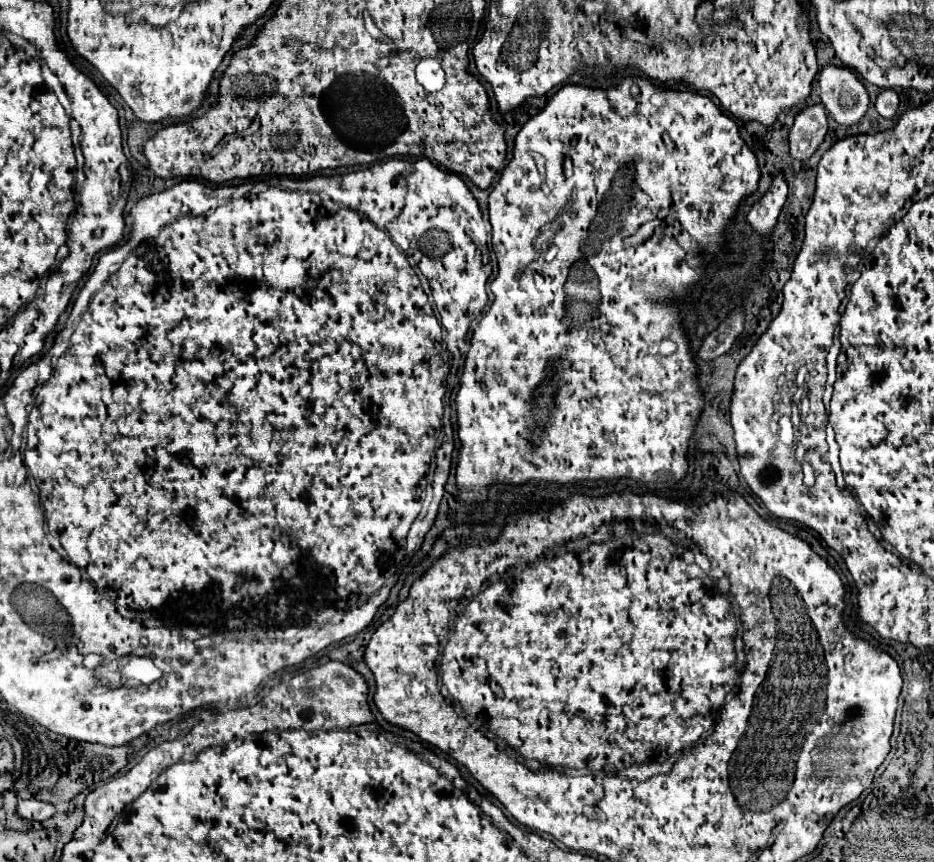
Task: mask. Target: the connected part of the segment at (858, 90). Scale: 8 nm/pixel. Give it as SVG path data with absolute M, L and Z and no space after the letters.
M825 65L819 73L819 95L827 113L843 127L857 125L869 107L869 95L847 67Z

